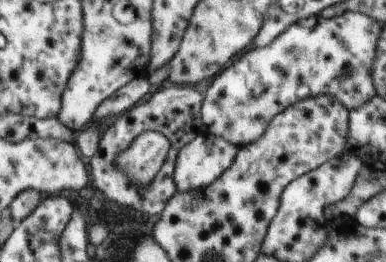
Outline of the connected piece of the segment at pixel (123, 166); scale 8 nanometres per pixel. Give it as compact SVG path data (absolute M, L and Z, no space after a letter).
M145 131L116 157L114 167L130 181L138 181L142 187L146 187L164 165L170 146L170 141L162 133Z

